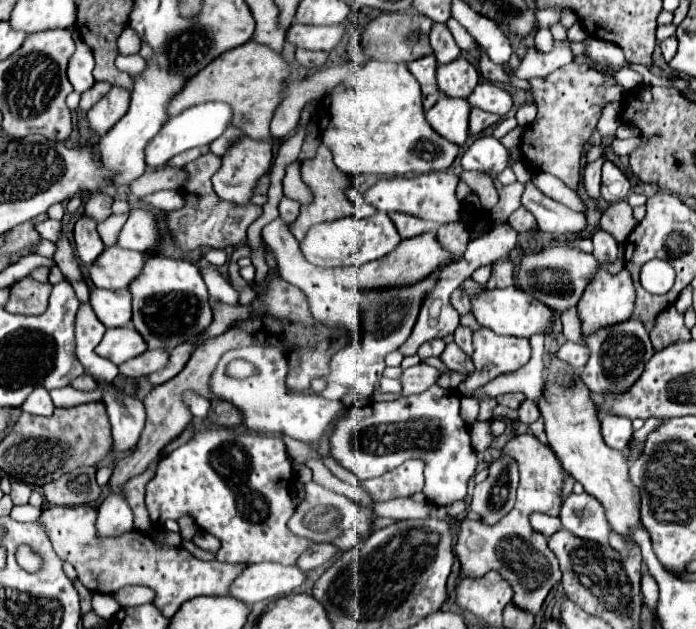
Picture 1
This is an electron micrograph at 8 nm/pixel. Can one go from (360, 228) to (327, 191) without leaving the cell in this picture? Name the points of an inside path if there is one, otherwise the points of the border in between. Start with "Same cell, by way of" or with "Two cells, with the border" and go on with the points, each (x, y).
Two cells, with the border (299, 242), (306, 236), (310, 227), (318, 223), (335, 221), (336, 219), (349, 216), (370, 218), (376, 212)

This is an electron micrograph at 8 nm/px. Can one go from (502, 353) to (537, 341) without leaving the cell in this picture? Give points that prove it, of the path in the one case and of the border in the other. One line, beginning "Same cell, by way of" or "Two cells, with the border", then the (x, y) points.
Two cells, with the border (471, 396), (478, 387), (497, 379), (500, 375), (517, 371), (524, 367), (524, 365), (527, 365), (531, 359), (529, 340)

